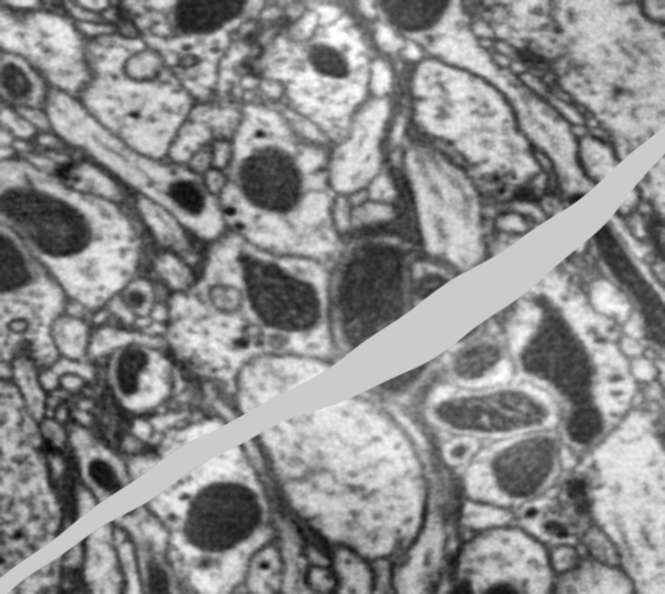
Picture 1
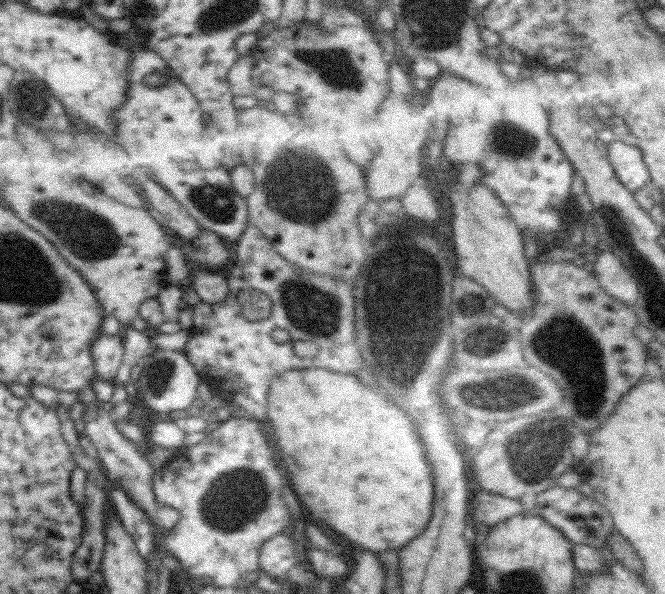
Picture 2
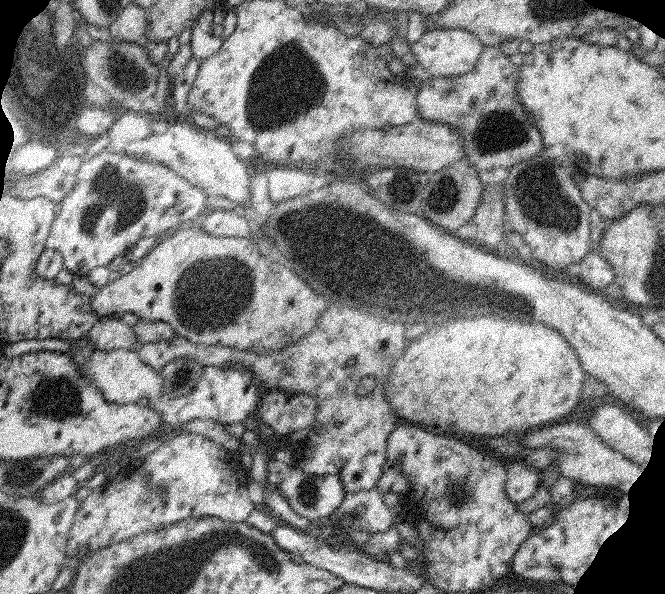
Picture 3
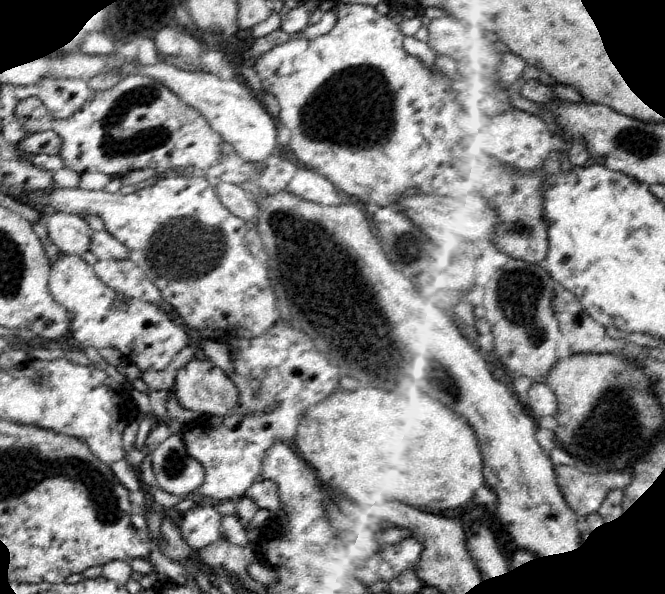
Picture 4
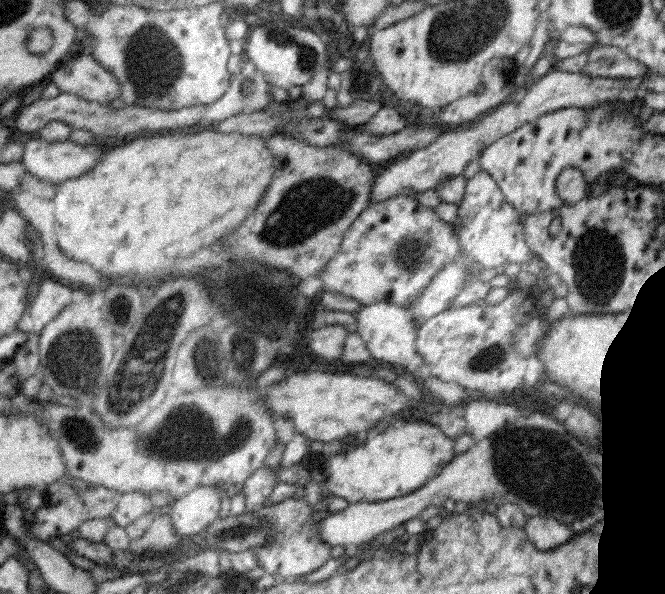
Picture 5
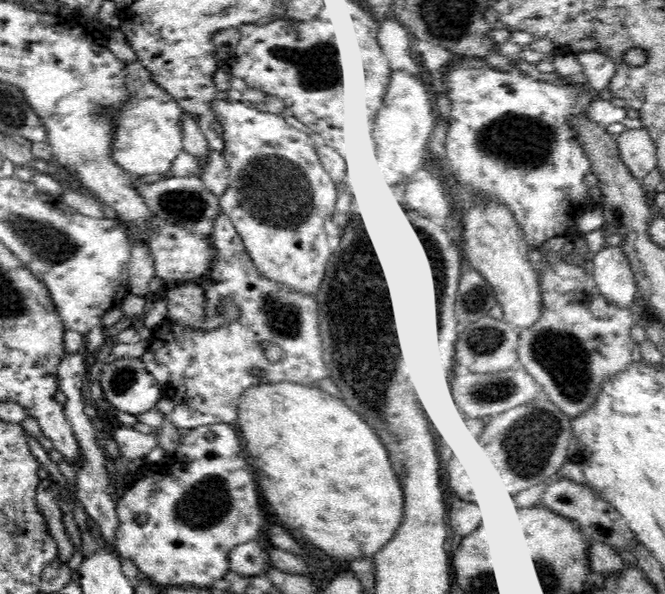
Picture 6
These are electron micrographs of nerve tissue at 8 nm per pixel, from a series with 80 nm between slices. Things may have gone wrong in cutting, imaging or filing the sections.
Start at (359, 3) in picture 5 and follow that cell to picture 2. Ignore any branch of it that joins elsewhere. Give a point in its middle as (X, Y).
(107, 351)

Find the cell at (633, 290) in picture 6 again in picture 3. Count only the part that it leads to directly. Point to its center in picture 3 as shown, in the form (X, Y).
(445, 53)

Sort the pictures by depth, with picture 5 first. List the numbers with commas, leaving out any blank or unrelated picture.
5, 1, 2, 6, 3, 4

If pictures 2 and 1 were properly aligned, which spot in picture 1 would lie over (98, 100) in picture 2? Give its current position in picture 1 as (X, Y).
(84, 87)

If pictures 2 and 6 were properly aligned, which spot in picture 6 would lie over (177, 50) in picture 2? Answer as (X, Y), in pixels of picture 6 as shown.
(160, 54)

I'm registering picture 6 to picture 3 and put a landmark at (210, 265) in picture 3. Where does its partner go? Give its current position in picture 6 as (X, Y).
(297, 176)

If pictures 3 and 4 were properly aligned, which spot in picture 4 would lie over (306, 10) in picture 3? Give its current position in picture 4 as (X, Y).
(405, 46)

